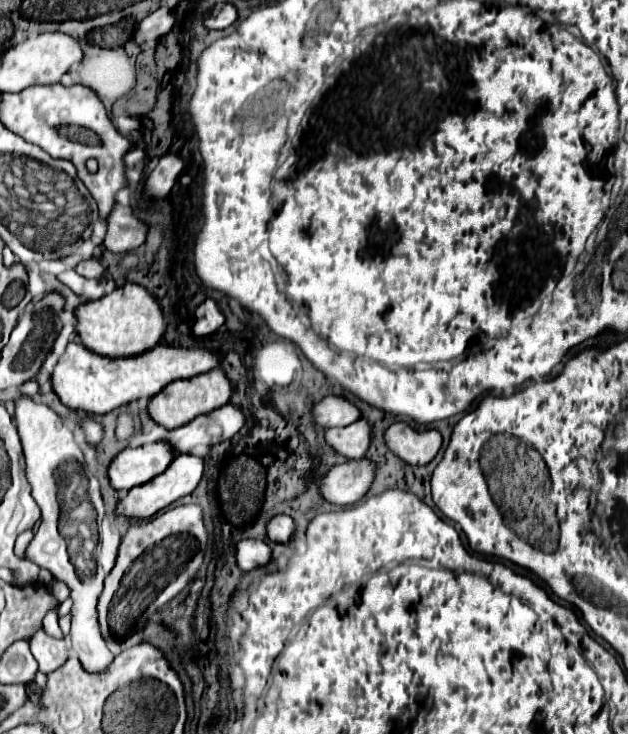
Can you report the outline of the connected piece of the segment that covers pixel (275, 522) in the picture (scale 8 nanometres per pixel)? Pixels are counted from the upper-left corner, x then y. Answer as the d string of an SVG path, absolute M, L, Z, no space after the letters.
M277 515L267 525L267 535L275 543L289 543L295 533L295 521L287 515Z

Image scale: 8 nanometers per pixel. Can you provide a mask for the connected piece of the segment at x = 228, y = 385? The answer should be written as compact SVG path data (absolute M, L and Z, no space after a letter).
M211 369L203 375L191 377L191 381L173 381L169 383L161 393L157 393L149 403L149 415L167 429L177 429L181 425L187 425L197 415L205 415L213 409L219 409L229 403L233 395L233 383L229 381L227 373L223 369Z

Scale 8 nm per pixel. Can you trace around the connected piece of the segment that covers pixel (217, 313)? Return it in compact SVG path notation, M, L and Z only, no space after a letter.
M205 299L197 311L195 311L195 325L193 325L193 333L197 337L205 337L215 333L221 325L225 323L225 315L221 313L221 309L217 307L217 303L213 299Z

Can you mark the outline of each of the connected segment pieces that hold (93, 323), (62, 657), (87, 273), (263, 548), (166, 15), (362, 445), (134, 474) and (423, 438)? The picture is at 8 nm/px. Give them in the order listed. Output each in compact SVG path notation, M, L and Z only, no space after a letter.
M125 283L111 295L89 301L77 309L77 335L85 347L107 357L133 357L159 345L167 331L167 319L159 301L141 285Z
M39 631L31 639L31 653L39 663L41 673L53 673L55 669L63 667L63 663L69 659L69 641L67 637L63 639L53 639Z
M83 261L77 265L75 271L87 279L99 279L99 277L103 277L105 267L99 261Z
M245 539L237 545L237 565L243 571L253 571L257 567L263 567L271 563L271 547L263 541Z
M167 7L157 9L137 25L135 39L145 43L145 41L149 41L153 37L163 37L173 29L175 21L177 21L177 17L175 17L173 9L167 9Z
M359 419L347 427L327 429L327 443L347 459L361 459L371 445L371 423Z
M167 441L125 449L121 451L111 467L109 467L109 479L115 489L133 489L137 485L143 485L157 477L157 473L163 473L169 463L175 457L175 449Z
M393 423L385 431L387 447L409 465L427 465L439 453L443 437L437 429L417 431L407 423Z

